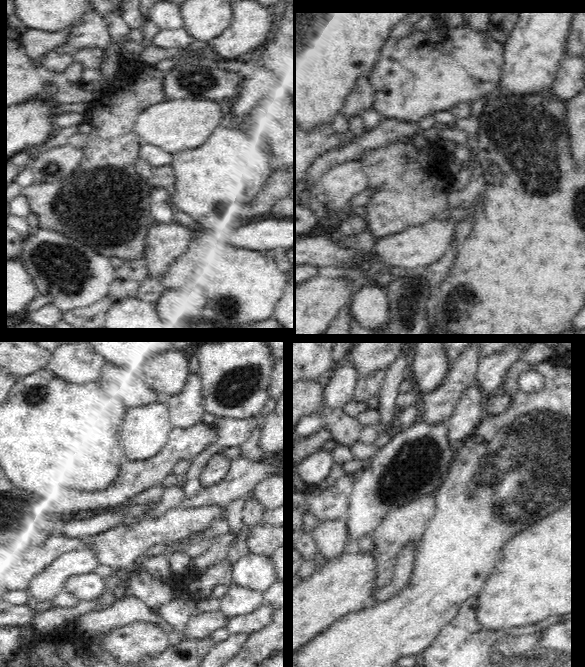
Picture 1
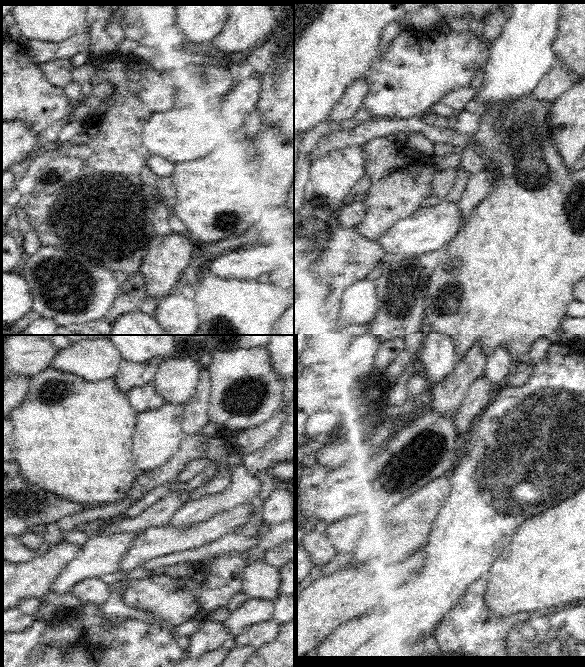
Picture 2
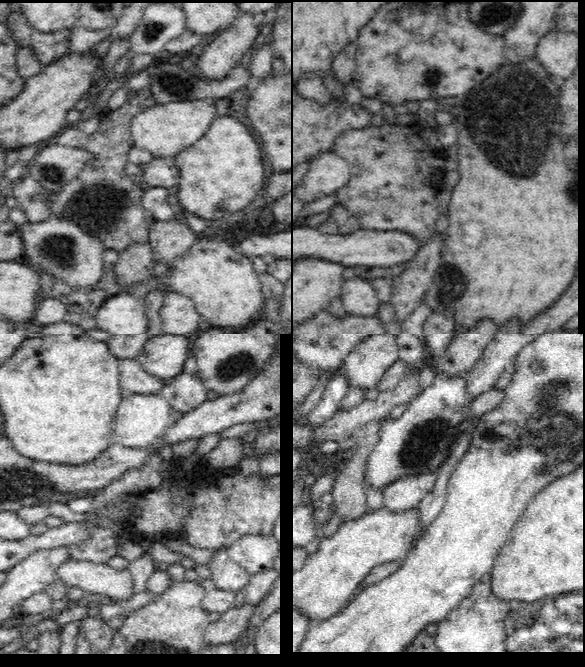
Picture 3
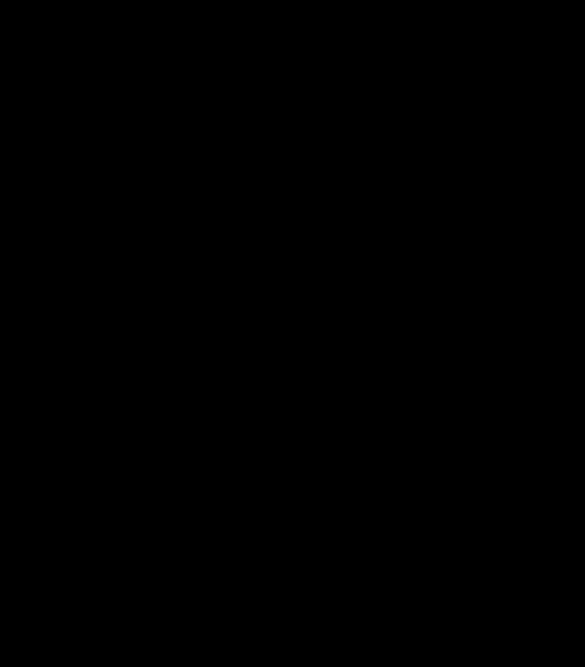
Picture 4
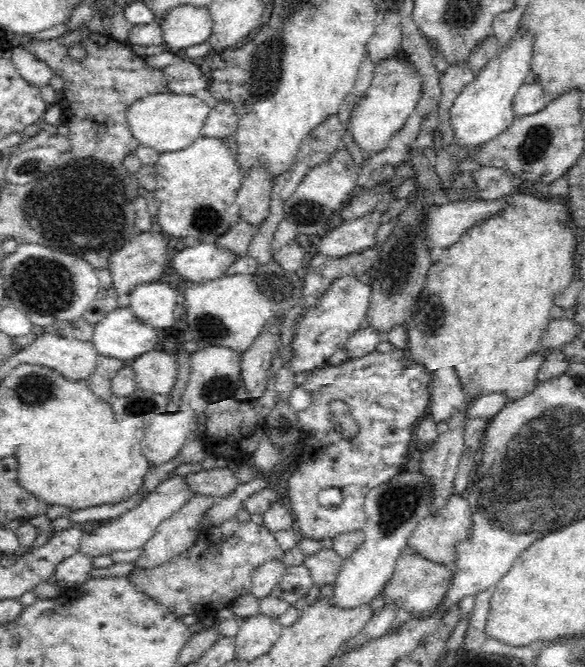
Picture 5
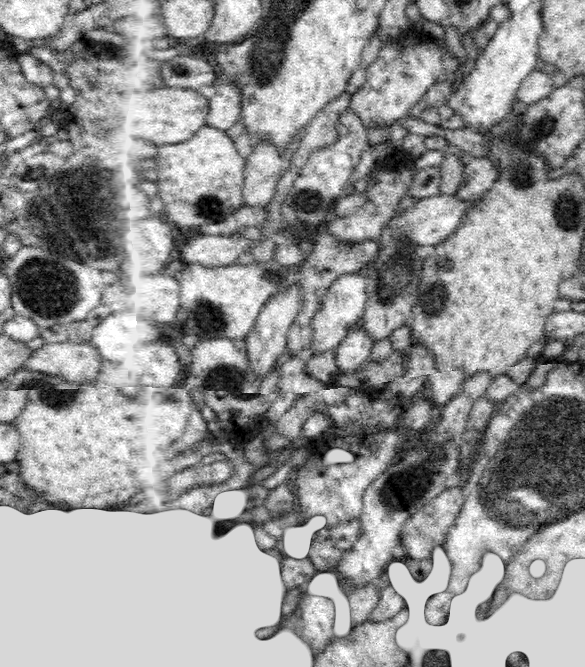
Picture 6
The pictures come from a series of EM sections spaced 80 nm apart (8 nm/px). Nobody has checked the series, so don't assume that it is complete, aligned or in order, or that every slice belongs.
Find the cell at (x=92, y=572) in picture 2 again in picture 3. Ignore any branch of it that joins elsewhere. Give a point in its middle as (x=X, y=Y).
(x=32, y=576)

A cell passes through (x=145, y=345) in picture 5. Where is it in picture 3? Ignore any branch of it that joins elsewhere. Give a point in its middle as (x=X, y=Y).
(x=123, y=317)

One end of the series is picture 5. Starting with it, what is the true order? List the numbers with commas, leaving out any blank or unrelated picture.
5, 6, 2, 1, 3

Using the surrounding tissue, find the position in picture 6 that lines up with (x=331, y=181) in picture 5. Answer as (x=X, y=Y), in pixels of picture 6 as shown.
(x=333, y=173)

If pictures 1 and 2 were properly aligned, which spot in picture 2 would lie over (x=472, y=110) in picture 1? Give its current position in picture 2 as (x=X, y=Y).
(x=464, y=101)

